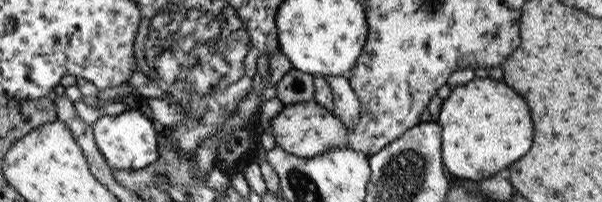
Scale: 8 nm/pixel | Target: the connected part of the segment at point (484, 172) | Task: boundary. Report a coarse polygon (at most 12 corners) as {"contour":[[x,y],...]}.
{"contour":[[491,77],[453,88],[445,169],[480,182],[529,151],[523,97]]}

